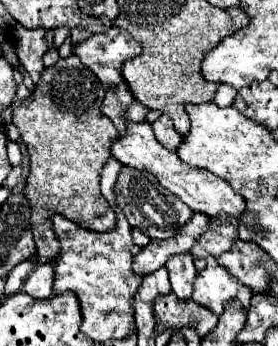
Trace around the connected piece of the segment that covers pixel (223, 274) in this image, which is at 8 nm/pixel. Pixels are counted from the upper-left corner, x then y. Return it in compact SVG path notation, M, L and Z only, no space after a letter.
M207 258L207 268L197 274L191 298L217 314L223 312L225 302L231 298L237 298L247 308L251 290L247 290L247 286L239 286L239 282L235 282L235 278L215 262L215 258Z

